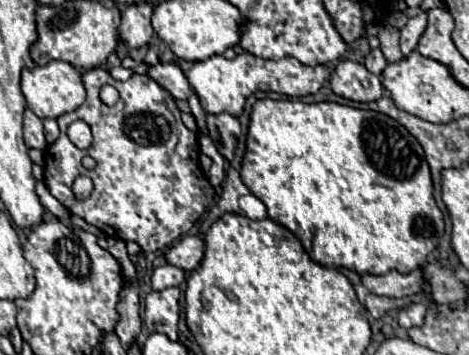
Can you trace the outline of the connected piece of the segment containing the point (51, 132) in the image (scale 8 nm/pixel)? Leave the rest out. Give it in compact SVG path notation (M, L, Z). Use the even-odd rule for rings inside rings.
M42 119L42 123L44 123L46 141L48 141L48 145L50 145L50 143L54 143L54 141L58 139L58 135L60 135L60 131L58 131L58 123L56 123L56 119Z

